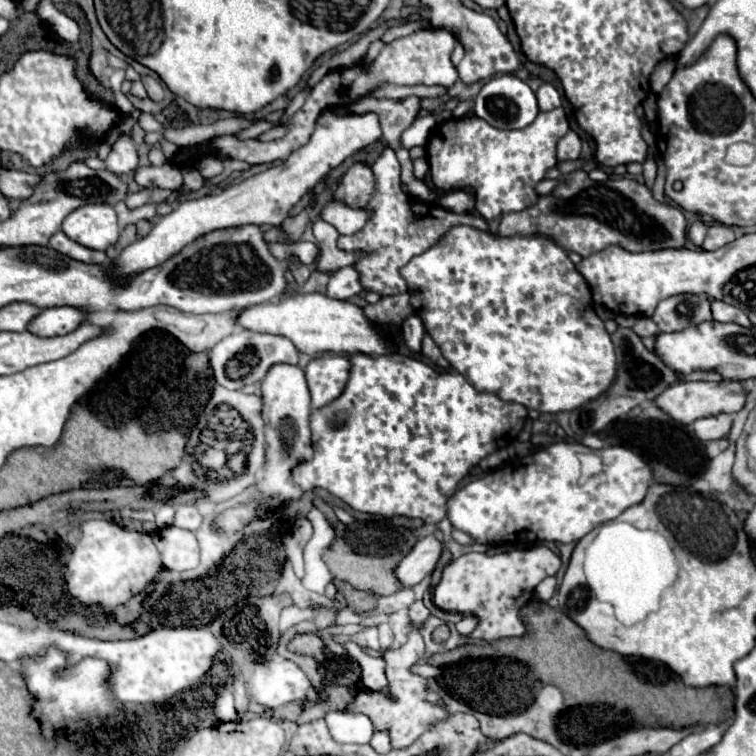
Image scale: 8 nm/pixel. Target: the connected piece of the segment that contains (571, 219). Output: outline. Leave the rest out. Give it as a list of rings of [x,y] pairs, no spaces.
[[[583,169],[573,171],[573,173],[565,175],[563,179],[565,179],[565,183],[557,191],[553,191],[553,195],[539,197],[537,205],[525,209],[525,211],[513,213],[513,215],[503,215],[501,223],[499,223],[499,237],[517,237],[517,235],[527,237],[533,233],[543,233],[543,235],[557,239],[557,243],[563,249],[575,251],[581,257],[589,257],[589,255],[599,253],[611,245],[617,245],[617,247],[631,251],[631,253],[661,251],[661,249],[683,249],[685,247],[687,223],[685,223],[681,209],[655,201],[651,191],[645,185],[637,183],[635,179],[611,177],[605,183],[597,183],[597,181],[591,181]]]

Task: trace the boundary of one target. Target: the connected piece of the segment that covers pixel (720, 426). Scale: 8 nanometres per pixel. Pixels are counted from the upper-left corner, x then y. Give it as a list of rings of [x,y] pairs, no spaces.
[[[721,413],[715,417],[697,419],[691,427],[693,427],[693,433],[697,435],[697,439],[711,441],[711,439],[725,439],[731,431],[731,425],[733,425],[733,415]]]

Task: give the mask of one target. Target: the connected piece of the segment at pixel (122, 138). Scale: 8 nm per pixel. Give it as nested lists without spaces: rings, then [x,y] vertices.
[[[129,133],[119,135],[119,139],[111,147],[111,153],[105,159],[105,165],[115,175],[123,175],[123,173],[137,169],[139,155],[137,155],[137,147],[133,143],[133,137]]]

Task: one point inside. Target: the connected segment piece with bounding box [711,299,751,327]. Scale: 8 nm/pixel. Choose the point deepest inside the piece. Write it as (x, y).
(722, 311)

